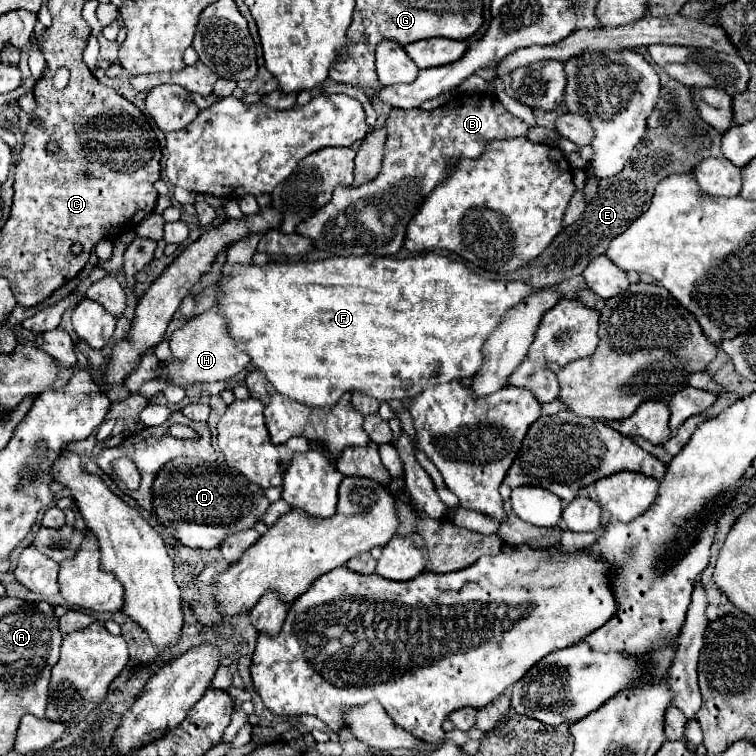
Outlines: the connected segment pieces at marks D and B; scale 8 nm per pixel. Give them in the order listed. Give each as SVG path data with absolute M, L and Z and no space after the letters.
M175 458L155 478L153 514L167 532L189 548L217 548L227 534L253 528L269 508L263 488L249 482L225 462L203 462L201 458Z
M471 92L461 94L453 102L447 102L435 110L423 110L423 108L393 108L387 118L387 148L383 158L383 168L371 182L363 186L339 186L335 188L335 194L323 210L317 210L311 214L311 218L305 218L297 228L295 234L311 238L313 246L317 250L325 250L331 256L359 256L359 254L373 254L373 256L397 256L397 252L403 248L407 224L421 208L423 200L451 176L453 166L459 162L459 158L479 158L485 150L485 146L491 140L505 140L505 138L517 138L525 136L529 130L527 122L515 118L505 110L505 106L485 94L485 92Z

